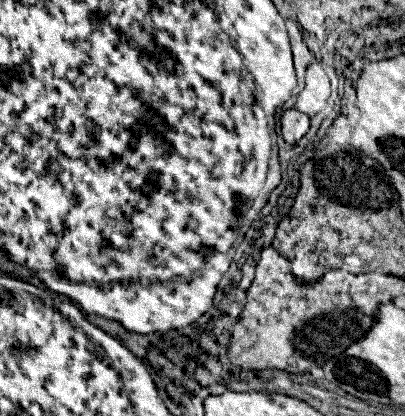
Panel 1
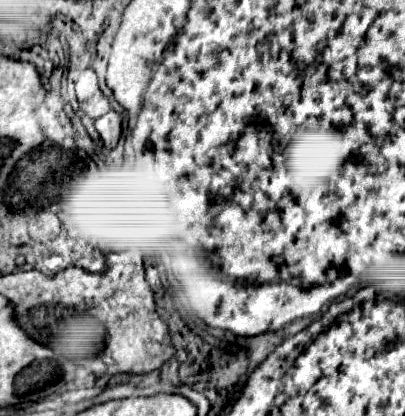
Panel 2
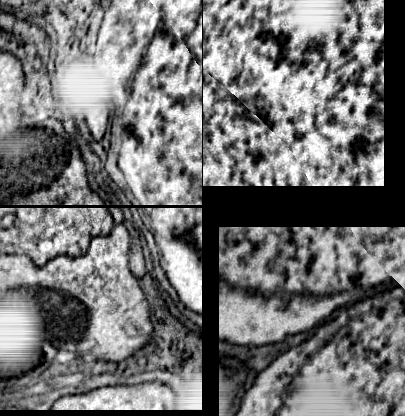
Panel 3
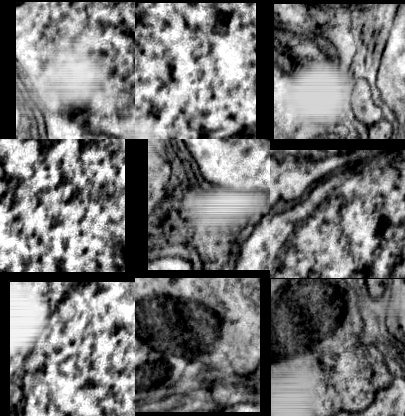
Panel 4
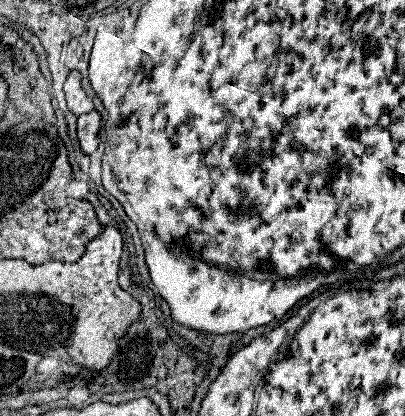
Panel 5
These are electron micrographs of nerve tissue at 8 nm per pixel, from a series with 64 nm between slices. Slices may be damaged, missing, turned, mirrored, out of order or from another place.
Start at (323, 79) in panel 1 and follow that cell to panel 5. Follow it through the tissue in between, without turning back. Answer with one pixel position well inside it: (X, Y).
(76, 99)

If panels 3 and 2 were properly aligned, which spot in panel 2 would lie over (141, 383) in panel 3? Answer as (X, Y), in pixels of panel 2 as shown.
(153, 399)

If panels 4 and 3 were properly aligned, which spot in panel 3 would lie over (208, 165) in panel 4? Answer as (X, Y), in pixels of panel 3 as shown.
(184, 296)

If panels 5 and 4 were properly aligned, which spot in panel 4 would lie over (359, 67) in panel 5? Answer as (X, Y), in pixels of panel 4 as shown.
(63, 191)

